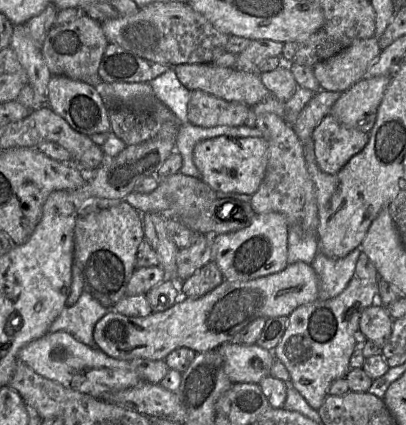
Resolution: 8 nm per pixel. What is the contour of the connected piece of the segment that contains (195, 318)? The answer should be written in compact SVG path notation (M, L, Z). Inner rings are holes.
M288 264L282 271L249 281L225 280L199 298L179 298L170 309L146 317L129 317L109 310L95 325L97 348L115 359L164 360L173 350L190 348L197 353L217 349L259 317L288 317L301 305L318 299L318 276L310 264Z

